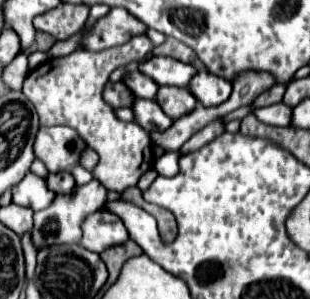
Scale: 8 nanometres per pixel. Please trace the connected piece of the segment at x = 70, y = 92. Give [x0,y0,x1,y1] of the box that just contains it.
[23,35,153,193]

